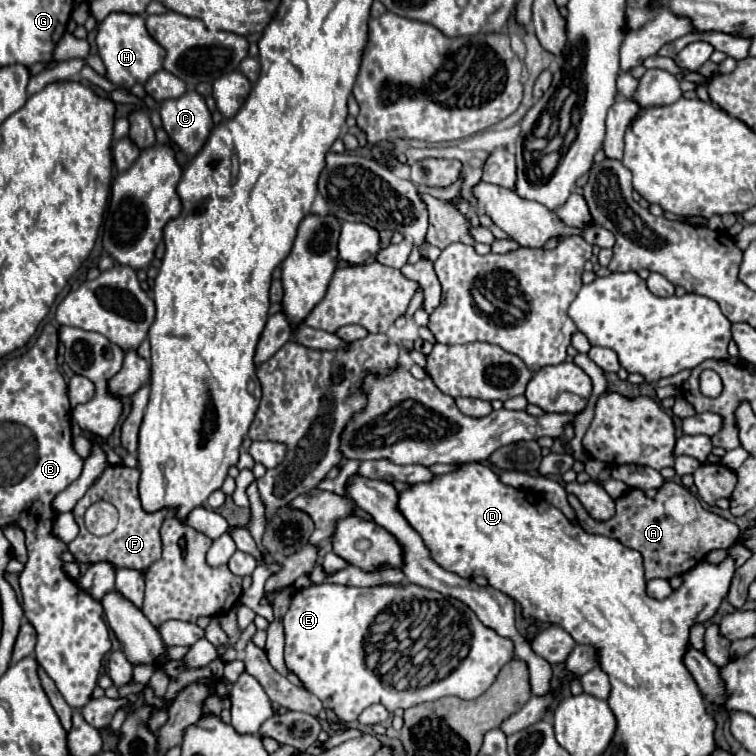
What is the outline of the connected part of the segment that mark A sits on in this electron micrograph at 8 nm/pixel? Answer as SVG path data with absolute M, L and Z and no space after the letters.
M666 482L660 490L656 498L648 498L642 490L628 490L624 496L620 496L616 500L616 516L612 516L606 522L598 522L594 520L578 502L576 496L568 496L570 506L576 510L576 518L578 524L590 532L590 534L602 534L608 538L616 538L618 542L622 542L628 548L634 548L638 552L642 552L644 556L644 568L646 568L646 580L652 578L664 578L670 580L674 576L682 576L686 574L690 568L694 568L698 562L704 560L704 556L712 550L722 550L722 548L730 548L736 538L738 538L738 526L716 516L710 510L702 510L698 508L698 518L694 522L688 524L678 524L674 518L670 518L664 510L664 500L670 498L674 492L688 492L684 486L678 486L674 482Z

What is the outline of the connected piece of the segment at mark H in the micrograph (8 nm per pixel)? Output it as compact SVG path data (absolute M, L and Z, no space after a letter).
M110 12L106 20L98 24L98 34L96 34L96 46L98 54L106 66L106 76L120 86L132 88L136 82L144 84L154 72L162 70L162 60L164 60L164 48L148 34L144 26L144 16L130 16L126 12Z

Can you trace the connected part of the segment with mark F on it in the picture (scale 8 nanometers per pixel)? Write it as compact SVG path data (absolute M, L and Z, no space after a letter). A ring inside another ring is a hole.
M108 466L104 474L98 478L96 484L88 488L88 492L78 500L74 506L74 518L80 526L80 534L68 544L68 550L74 554L76 562L82 564L94 564L100 560L112 562L116 568L136 568L136 570L146 570L152 562L156 562L162 556L162 542L160 542L160 524L164 518L168 518L170 512L162 508L162 512L146 512L142 508L142 502L138 500L138 480L140 480L140 470L128 468L128 466ZM106 500L116 506L120 520L118 526L112 534L108 536L94 536L84 528L84 512L90 504Z

